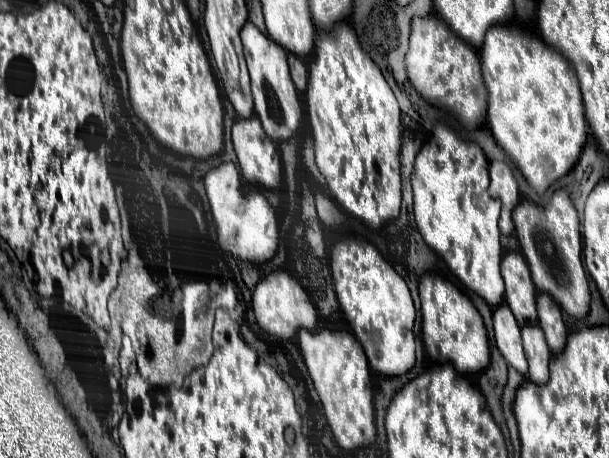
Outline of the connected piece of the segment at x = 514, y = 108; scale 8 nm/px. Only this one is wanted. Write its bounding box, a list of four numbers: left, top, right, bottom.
[480,26,586,194]

